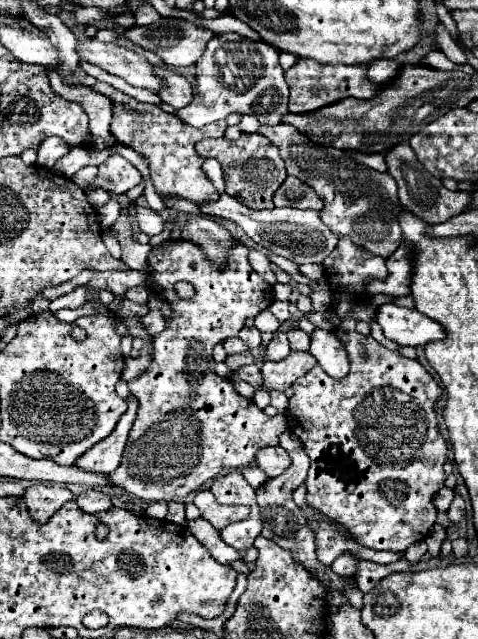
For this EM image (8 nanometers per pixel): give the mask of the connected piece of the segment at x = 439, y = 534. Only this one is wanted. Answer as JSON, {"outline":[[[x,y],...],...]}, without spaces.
{"outline":[[[434,524],[430,533],[425,538],[425,542],[428,545],[428,551],[422,560],[428,560],[428,558],[432,558],[432,556],[439,556],[440,546],[442,546],[444,538],[446,538],[446,528],[444,528],[442,524]]]}

